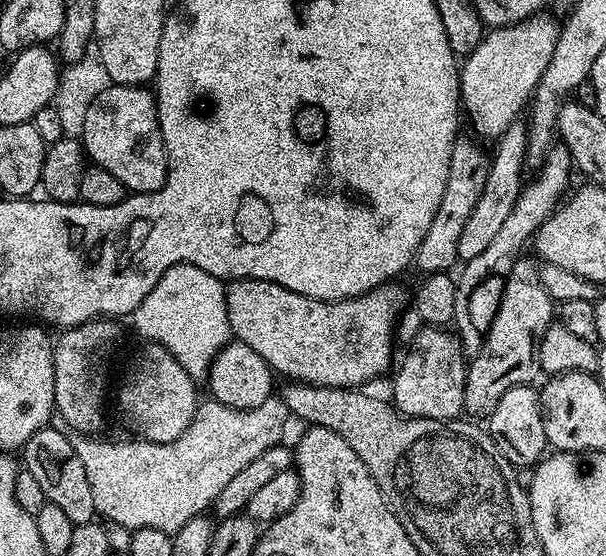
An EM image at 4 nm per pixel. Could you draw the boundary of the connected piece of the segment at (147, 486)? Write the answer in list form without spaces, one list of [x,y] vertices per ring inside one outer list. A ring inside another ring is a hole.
[[[274,394],[261,406],[244,410],[215,400],[207,401],[199,403],[192,423],[174,441],[152,442],[138,438],[134,442],[112,442],[99,435],[67,433],[74,452],[84,465],[97,515],[131,530],[148,527],[175,534],[190,519],[205,513],[241,469],[283,441],[286,424],[292,416],[282,398]]]

